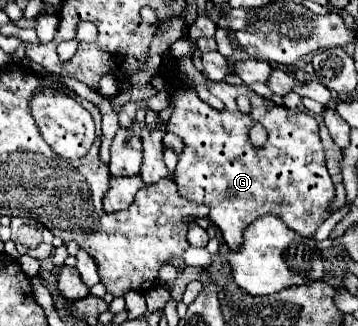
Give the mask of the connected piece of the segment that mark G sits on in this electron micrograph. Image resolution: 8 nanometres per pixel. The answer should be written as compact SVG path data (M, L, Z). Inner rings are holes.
M207 81L207 87L213 95L217 95L225 109L217 111L209 107L205 101L197 97L195 89L185 89L175 99L173 115L167 123L167 131L179 135L183 139L183 158L179 158L175 168L173 181L177 183L177 191L181 197L195 201L195 203L207 203L211 207L209 219L221 229L221 235L229 249L239 249L243 241L243 231L247 225L251 225L255 219L263 215L277 215L281 221L297 231L303 237L313 237L317 227L331 215L329 203L333 201L335 187L331 183L331 177L325 167L325 155L323 145L319 139L319 125L309 113L297 113L287 107L275 105L271 99L263 99L257 93L253 93L249 87L239 85L227 85L227 83L215 83ZM247 95L251 103L251 111L245 115L237 107L237 97ZM255 123L261 123L267 129L267 141L261 147L255 147L249 141L249 131Z

